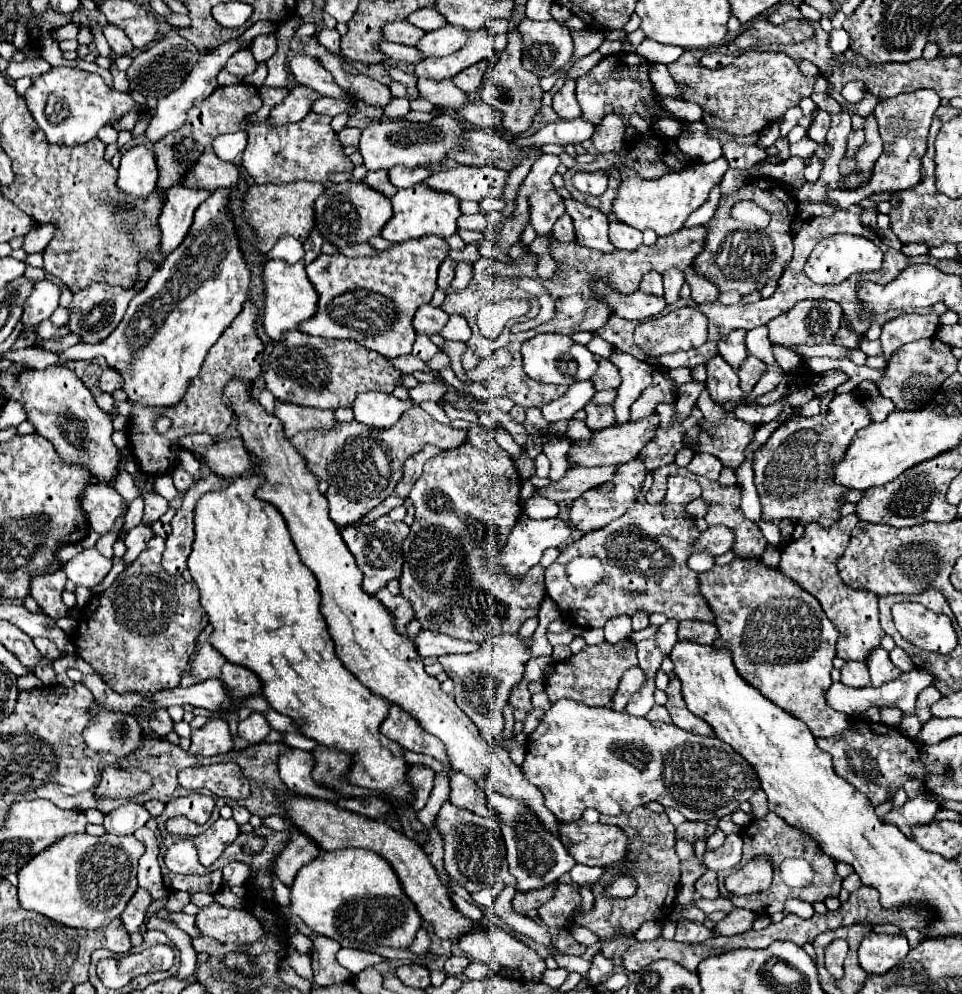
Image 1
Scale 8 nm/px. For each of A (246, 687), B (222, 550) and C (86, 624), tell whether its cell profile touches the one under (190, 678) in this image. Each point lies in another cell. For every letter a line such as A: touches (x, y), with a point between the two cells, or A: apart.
A: touches (221, 670)
B: touches (214, 646)
C: touches (192, 654)

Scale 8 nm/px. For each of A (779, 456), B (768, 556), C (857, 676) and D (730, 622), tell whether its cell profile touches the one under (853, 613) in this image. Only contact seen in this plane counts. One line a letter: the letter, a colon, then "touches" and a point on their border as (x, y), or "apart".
A: touches (821, 525)
B: touches (780, 558)
C: touches (855, 660)
D: touches (818, 601)

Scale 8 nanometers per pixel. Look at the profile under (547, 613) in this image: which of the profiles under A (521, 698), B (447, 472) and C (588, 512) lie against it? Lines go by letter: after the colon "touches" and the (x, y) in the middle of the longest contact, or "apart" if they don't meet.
A: touches (511, 691)
B: touches (499, 635)
C: apart

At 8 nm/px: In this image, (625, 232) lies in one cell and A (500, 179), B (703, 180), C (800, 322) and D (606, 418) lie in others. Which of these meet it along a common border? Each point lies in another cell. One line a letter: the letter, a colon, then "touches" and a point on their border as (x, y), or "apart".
A: apart
B: touches (627, 224)
C: apart
D: apart

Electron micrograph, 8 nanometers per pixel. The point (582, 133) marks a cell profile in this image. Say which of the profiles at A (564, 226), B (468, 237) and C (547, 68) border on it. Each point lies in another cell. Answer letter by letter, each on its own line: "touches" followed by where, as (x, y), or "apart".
A: apart
B: apart
C: apart

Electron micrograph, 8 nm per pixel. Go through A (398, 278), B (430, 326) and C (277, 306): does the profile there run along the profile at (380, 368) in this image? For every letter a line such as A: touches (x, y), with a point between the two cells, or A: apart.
A: touches (345, 339)
B: apart
C: touches (285, 333)

